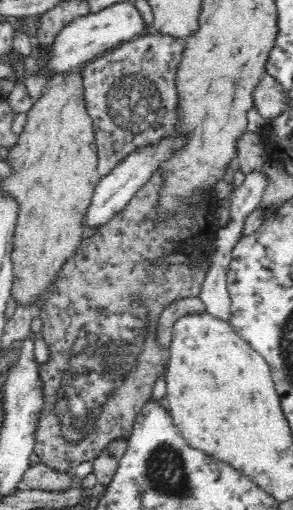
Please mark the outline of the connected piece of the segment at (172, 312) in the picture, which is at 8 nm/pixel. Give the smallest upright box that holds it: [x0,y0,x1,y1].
[157,296,206,351]

